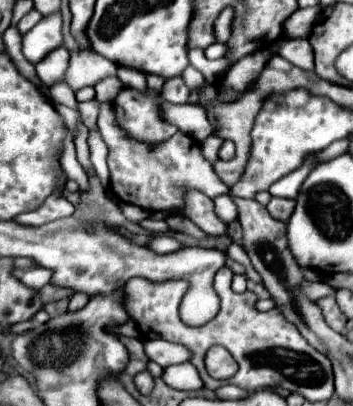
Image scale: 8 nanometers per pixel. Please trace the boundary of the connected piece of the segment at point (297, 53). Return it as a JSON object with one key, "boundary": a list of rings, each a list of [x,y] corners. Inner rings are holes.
{"boundary":[[[286,38],[286,44],[278,48],[278,56],[282,56],[284,60],[302,70],[314,70],[314,53],[306,38],[296,38],[296,40]]]}

